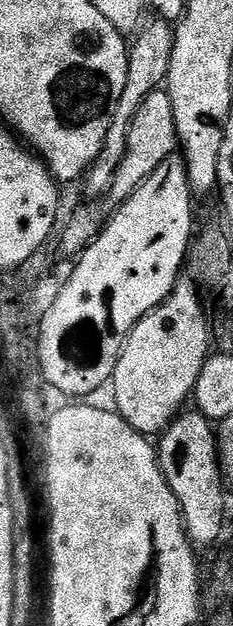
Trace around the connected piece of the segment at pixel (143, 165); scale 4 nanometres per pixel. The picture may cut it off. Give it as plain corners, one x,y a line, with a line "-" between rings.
158,90
147,94
147,98
143,98
143,102
129,127
127,154
123,154
123,162
119,164
119,170
115,172
115,182
111,182
107,200
110,200
113,206
119,206
123,202
127,202
127,198
131,198
131,194
135,194
135,190
139,190
139,186
143,186
143,182
147,178
151,178
151,174
155,174
155,170
159,170
159,166
163,166
165,159
174,155
178,148
177,131
175,130
175,110
171,110
171,98
168,91

